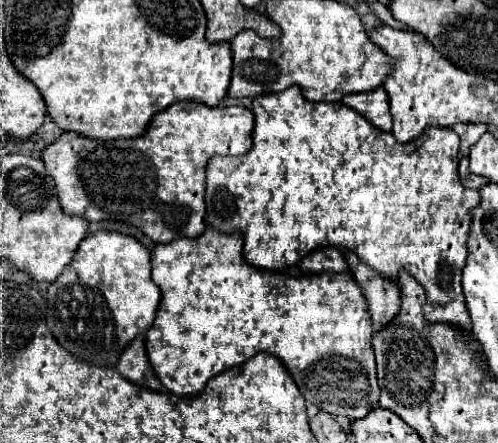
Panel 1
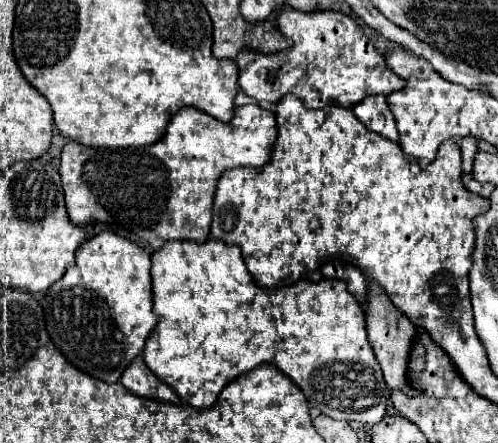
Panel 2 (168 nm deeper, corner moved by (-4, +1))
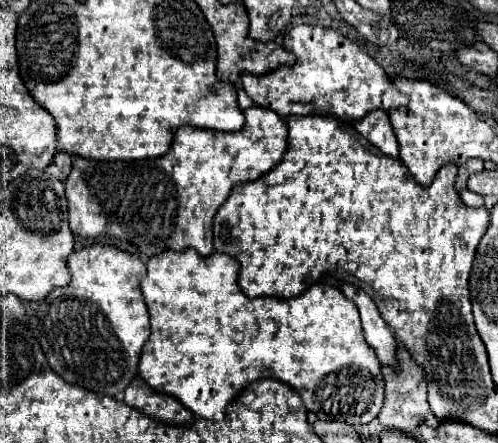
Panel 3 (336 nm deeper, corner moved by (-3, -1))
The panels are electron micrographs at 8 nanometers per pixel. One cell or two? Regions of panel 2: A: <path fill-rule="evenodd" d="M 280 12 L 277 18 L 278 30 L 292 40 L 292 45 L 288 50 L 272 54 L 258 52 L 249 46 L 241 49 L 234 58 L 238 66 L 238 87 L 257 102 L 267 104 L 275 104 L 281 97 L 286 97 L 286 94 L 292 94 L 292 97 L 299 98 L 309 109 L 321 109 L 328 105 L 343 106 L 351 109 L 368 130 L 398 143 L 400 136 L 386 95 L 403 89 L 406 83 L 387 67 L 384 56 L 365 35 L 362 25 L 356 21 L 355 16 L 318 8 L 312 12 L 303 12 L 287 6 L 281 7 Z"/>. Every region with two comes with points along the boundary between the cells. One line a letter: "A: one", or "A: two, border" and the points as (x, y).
A: two, border (385, 96), (366, 96), (349, 108)

